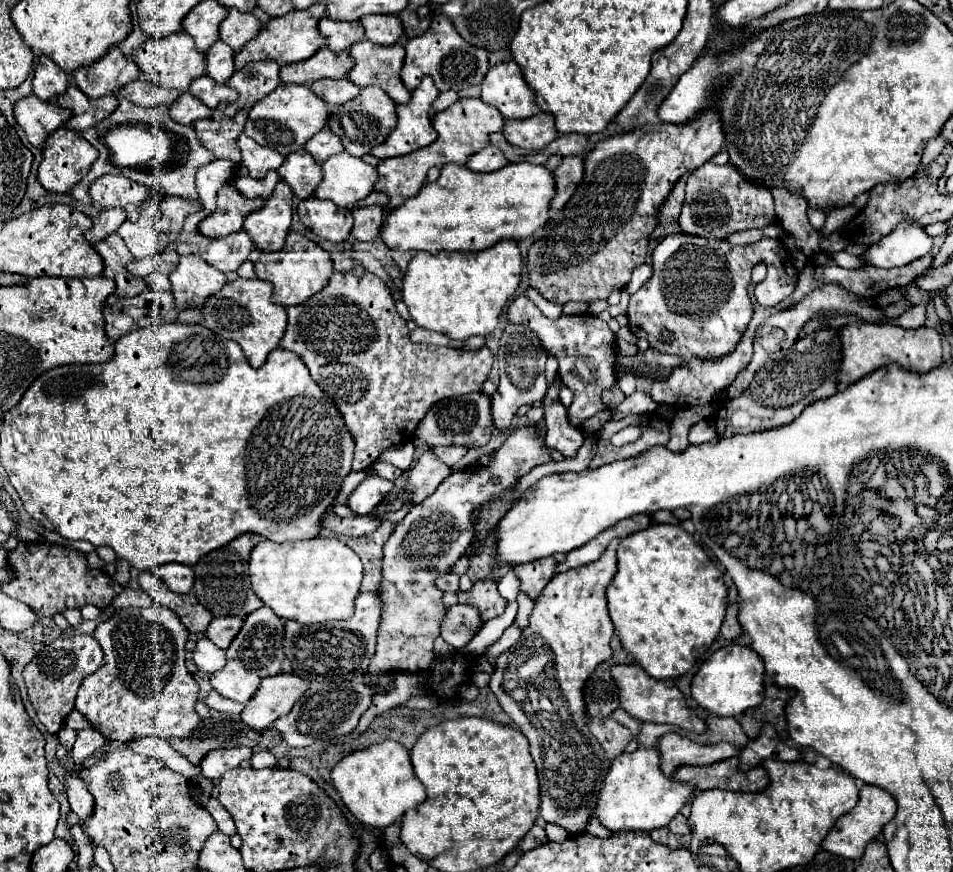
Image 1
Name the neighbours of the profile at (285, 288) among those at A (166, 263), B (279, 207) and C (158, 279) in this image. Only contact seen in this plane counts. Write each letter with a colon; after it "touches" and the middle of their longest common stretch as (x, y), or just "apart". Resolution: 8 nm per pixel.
A: apart
B: touches (282, 245)
C: apart

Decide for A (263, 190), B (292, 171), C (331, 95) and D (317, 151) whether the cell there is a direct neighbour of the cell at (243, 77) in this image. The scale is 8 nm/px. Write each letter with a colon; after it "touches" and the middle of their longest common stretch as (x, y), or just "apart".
A: apart
B: apart
C: apart
D: apart

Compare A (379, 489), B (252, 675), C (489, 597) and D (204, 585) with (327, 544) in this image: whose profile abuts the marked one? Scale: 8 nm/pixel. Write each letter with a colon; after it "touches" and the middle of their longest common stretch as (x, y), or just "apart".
A: apart
B: touches (274, 612)
C: apart
D: touches (249, 576)

